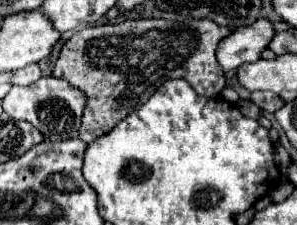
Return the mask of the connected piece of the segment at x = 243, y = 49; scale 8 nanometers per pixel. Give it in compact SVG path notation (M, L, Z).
M259 18L251 26L237 28L217 48L217 60L223 70L237 70L241 64L257 62L275 36L275 26L267 18Z

